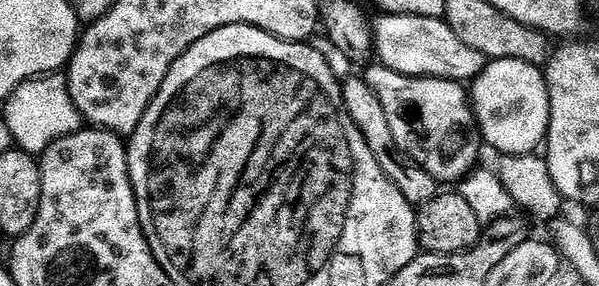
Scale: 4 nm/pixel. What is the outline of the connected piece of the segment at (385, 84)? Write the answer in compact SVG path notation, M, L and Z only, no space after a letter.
M383 66L375 67L366 73L366 79L374 94L378 94L378 102L382 102L382 110L386 110L386 119L390 121L394 142L398 142L401 150L412 157L414 163L422 166L436 181L464 180L477 167L476 159L480 156L480 148L482 149L482 137L476 123L476 113L469 89L458 80L434 76L407 76Z

